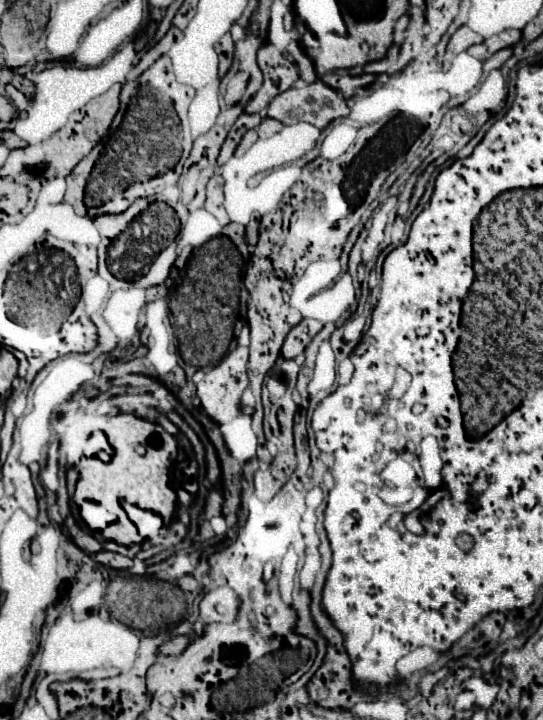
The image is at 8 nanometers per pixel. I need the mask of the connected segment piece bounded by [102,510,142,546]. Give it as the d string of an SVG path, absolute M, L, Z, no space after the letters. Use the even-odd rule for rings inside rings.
M122 510L122 518L116 518L110 524L106 524L106 528L102 530L102 536L108 540L114 540L118 544L126 544L126 546L134 544L134 542L138 542L138 544L142 542L136 526L130 520L126 520L124 510Z

